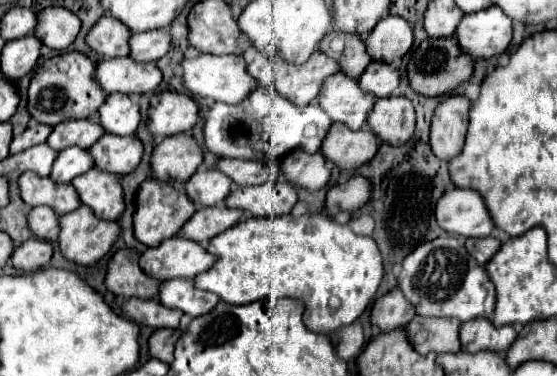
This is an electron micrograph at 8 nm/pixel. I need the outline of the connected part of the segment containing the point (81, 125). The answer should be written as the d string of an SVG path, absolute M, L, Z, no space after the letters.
M70 119L70 121L62 121L60 125L56 125L48 137L48 145L58 153L66 147L82 147L82 149L90 149L90 145L94 145L94 141L98 141L98 137L102 137L102 127L94 121L88 119Z

